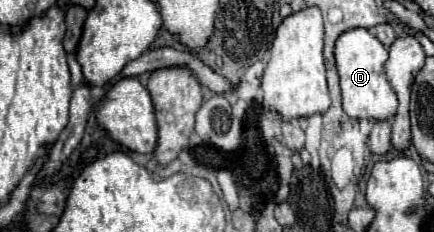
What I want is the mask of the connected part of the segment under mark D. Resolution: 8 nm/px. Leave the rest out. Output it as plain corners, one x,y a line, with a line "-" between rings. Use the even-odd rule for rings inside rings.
354,29
338,37
334,57
340,75
344,113
354,119
370,119
370,121
392,119
398,109
398,99
396,91
392,89
384,73
384,63
388,61
386,47
368,29

